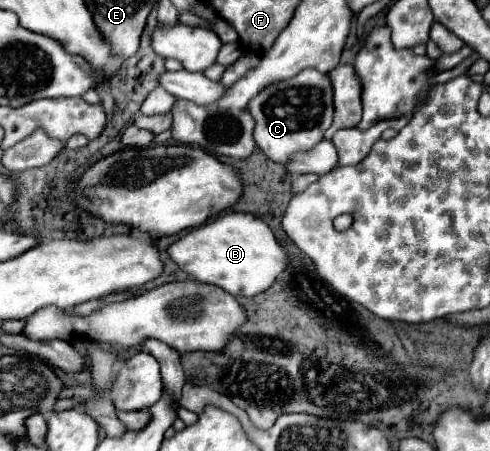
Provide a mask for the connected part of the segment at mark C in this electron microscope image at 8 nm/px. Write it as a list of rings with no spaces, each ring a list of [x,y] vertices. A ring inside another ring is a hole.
[[[305,69],[293,79],[265,87],[249,107],[255,117],[255,143],[275,163],[287,165],[295,153],[313,149],[333,121],[333,89],[327,75]]]

